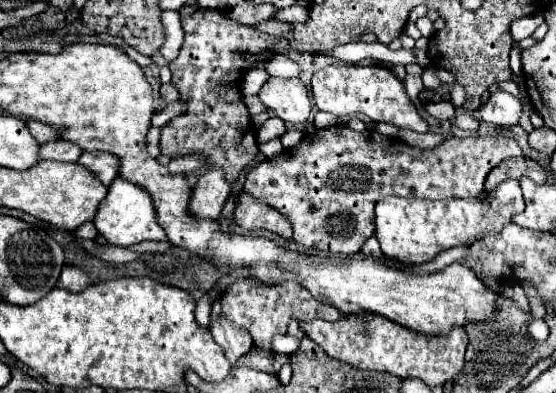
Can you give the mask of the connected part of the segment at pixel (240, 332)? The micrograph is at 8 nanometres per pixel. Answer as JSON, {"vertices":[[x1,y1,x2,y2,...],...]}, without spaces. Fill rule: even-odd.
{"vertices":[[221,316,215,322,211,322,211,334,213,334,215,342,223,348,223,352,225,352,225,356,231,362,233,368,237,366,237,360,241,356,245,356,253,346,253,340,247,334,247,330,235,326,225,316]]}

